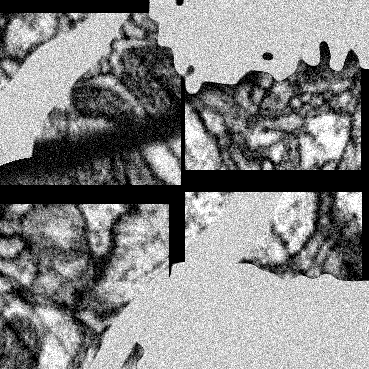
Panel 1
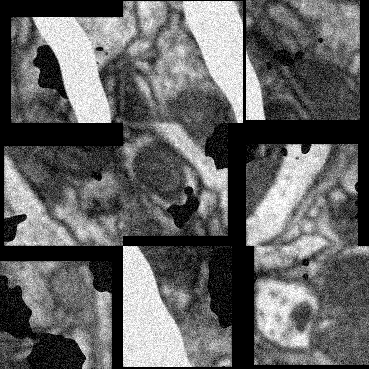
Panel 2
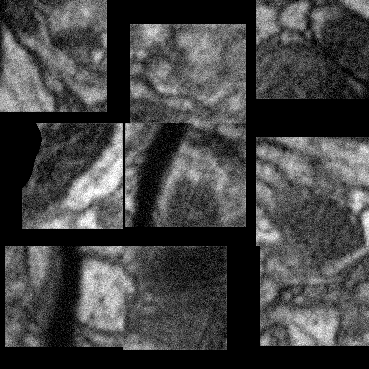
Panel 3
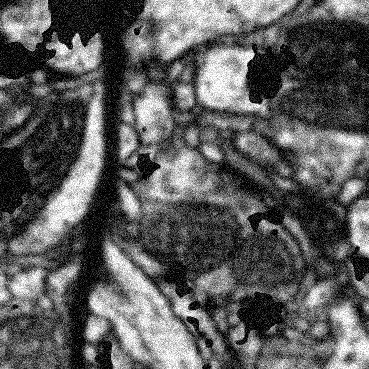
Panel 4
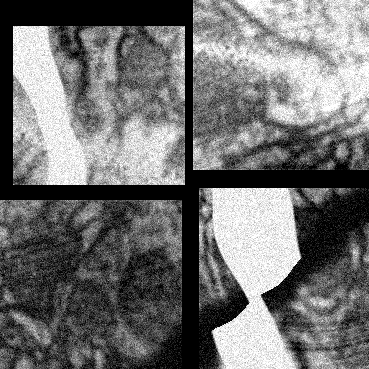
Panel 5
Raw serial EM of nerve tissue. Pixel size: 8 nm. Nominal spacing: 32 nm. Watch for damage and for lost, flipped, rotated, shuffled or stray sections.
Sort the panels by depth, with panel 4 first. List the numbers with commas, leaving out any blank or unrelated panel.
4, 2, 5, 3, 1

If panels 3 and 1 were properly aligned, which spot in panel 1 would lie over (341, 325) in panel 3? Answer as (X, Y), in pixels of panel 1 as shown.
(351, 135)

